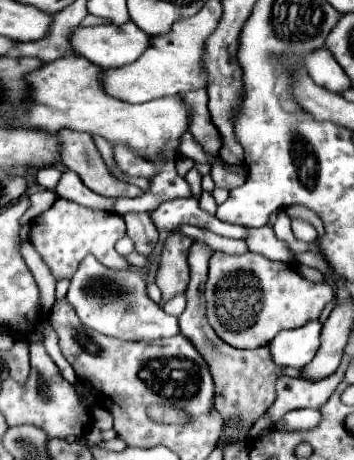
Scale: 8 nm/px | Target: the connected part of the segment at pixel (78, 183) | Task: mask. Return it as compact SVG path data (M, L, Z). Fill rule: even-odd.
M65 171L61 175L55 191L59 197L73 199L85 207L93 207L93 209L101 209L101 211L113 211L113 199L107 199L107 197L93 193L89 187L83 185L79 175L73 171Z

